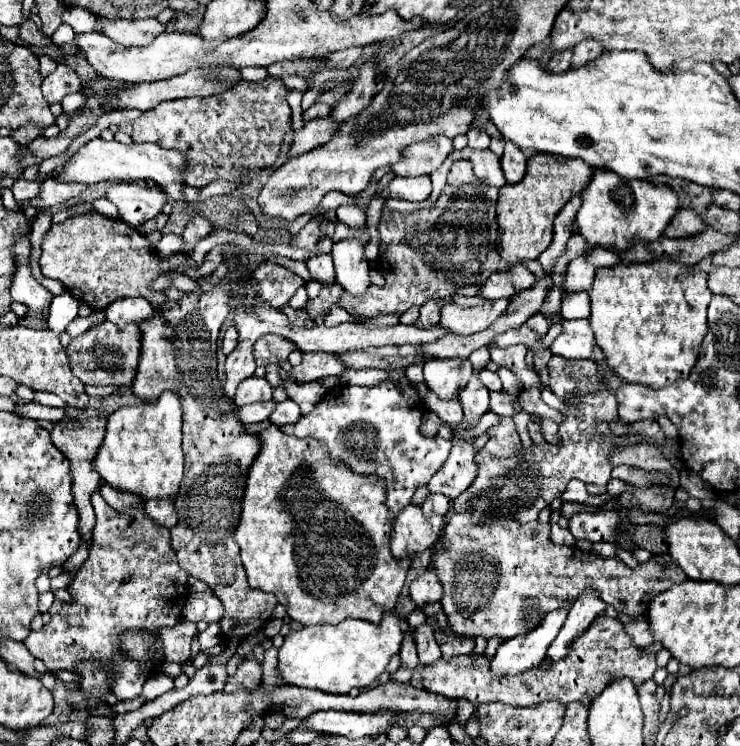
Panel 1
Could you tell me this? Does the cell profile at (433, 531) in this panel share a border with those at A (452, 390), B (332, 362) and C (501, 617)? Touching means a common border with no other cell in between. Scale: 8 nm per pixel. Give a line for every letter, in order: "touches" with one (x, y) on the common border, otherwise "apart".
A: apart
B: apart
C: touches (441, 531)

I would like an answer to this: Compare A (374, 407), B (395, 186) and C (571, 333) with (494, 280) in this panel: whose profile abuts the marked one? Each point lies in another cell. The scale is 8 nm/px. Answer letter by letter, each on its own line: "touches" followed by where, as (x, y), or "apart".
A: apart
B: apart
C: apart

